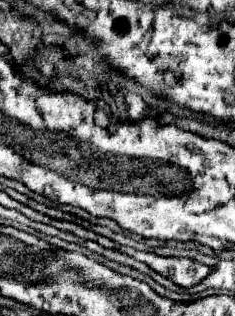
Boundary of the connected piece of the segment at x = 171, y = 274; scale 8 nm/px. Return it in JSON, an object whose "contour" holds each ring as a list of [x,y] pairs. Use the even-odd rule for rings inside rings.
{"contour":[[[124,248],[124,254],[148,264],[152,270],[156,270],[158,274],[162,274],[164,278],[172,280],[182,288],[192,288],[200,284],[210,272],[208,266],[190,258],[162,258],[152,252],[138,252],[132,248]]]}

